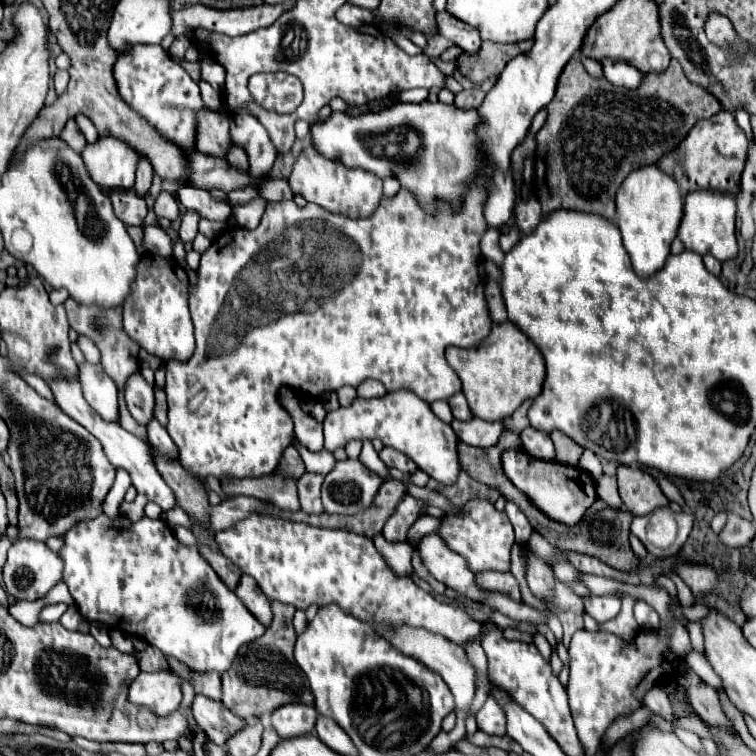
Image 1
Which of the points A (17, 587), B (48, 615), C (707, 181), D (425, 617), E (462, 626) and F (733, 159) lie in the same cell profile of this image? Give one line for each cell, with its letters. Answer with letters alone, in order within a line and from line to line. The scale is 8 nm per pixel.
A
B
C F
D E

